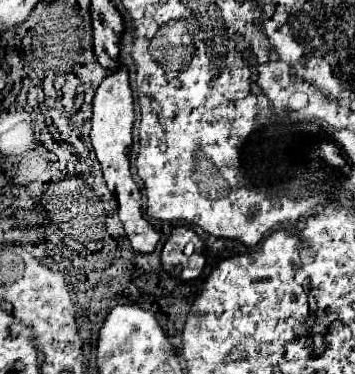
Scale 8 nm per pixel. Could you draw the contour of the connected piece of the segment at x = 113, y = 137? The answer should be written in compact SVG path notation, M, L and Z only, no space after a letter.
M120 66L116 72L110 72L96 90L90 140L92 140L94 152L98 156L98 162L102 164L104 180L118 200L120 222L126 228L126 234L128 234L132 248L136 252L150 254L156 248L160 234L148 224L148 220L144 220L144 216L142 216L142 194L140 194L140 188L136 186L136 182L132 180L132 174L130 174L128 150L132 146L132 126L134 126L134 106L132 104L134 104L134 100L132 100L128 70L126 70L126 66Z

